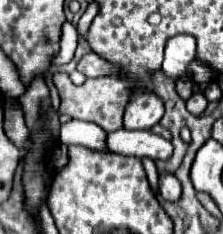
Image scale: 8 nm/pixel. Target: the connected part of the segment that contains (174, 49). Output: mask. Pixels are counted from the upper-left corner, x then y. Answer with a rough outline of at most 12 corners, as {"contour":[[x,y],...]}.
{"contour":[[195,37],[167,41],[163,73],[177,81],[195,59]]}

